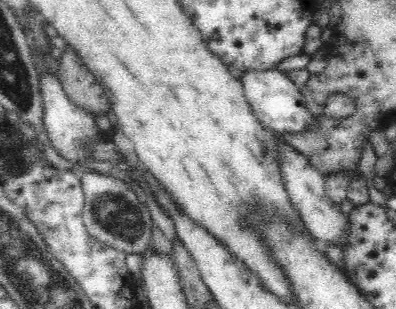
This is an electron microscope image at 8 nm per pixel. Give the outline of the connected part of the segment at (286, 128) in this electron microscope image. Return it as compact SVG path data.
M249 69L242 73L240 82L244 87L244 96L261 125L277 134L300 134L312 126L316 117L305 107L300 89L297 89L295 82L286 73L275 69L259 72Z

